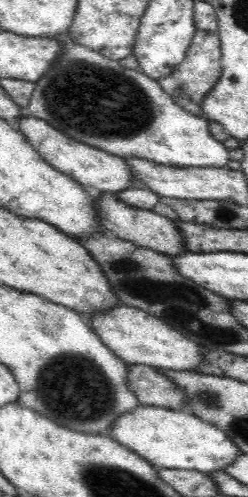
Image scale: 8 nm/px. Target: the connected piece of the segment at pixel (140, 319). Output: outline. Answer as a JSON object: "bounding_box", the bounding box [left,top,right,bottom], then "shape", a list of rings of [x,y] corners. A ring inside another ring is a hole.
{"bounding_box":[85,303,204,372],"shape":[[[119,303],[110,310],[107,308],[98,310],[98,314],[85,318],[102,343],[127,364],[182,372],[194,371],[204,360],[199,344],[194,343],[157,316],[139,308]]]}

